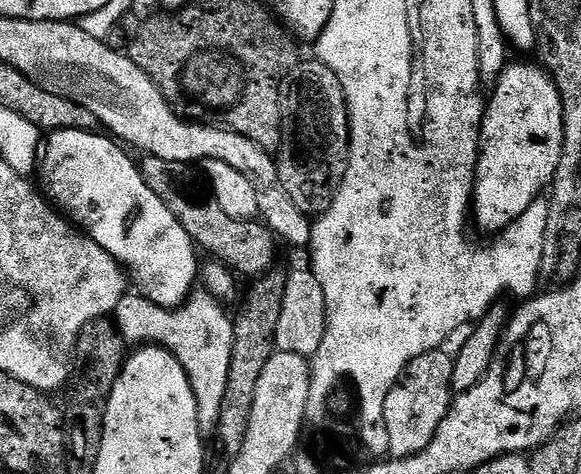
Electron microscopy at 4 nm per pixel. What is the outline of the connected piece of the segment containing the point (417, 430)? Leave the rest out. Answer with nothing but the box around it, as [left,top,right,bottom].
[385,350,455,457]

